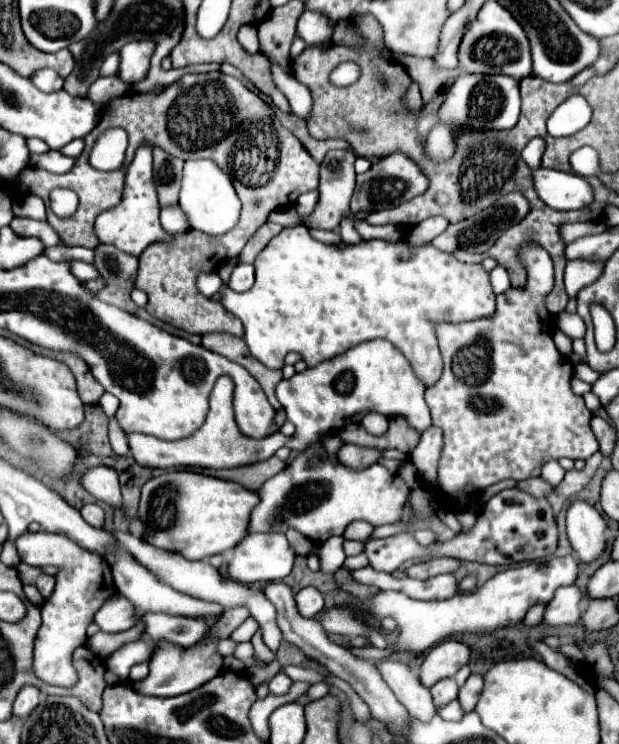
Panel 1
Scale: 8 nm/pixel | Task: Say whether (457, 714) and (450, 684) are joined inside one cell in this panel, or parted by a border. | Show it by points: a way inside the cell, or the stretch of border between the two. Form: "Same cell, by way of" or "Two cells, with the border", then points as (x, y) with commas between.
Two cells, with the border (437, 710), (440, 710), (445, 704), (451, 703), (454, 699), (458, 698)

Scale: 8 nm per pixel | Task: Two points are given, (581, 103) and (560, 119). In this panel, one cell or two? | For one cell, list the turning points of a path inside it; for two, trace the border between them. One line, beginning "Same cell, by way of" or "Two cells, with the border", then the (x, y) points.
Same cell, by way of (571, 110)

